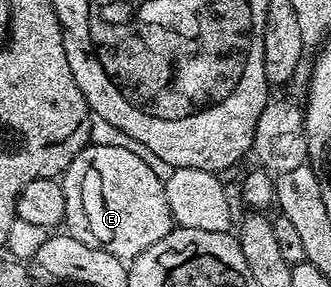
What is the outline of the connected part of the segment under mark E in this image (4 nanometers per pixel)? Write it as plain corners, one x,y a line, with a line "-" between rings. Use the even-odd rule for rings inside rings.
99,144
84,147
71,161
60,184
63,197
67,201
64,226
68,234
83,241
83,245
98,247
120,259
132,261
136,255
161,241
175,226
173,214
167,205
164,182
146,162
140,160
129,149

